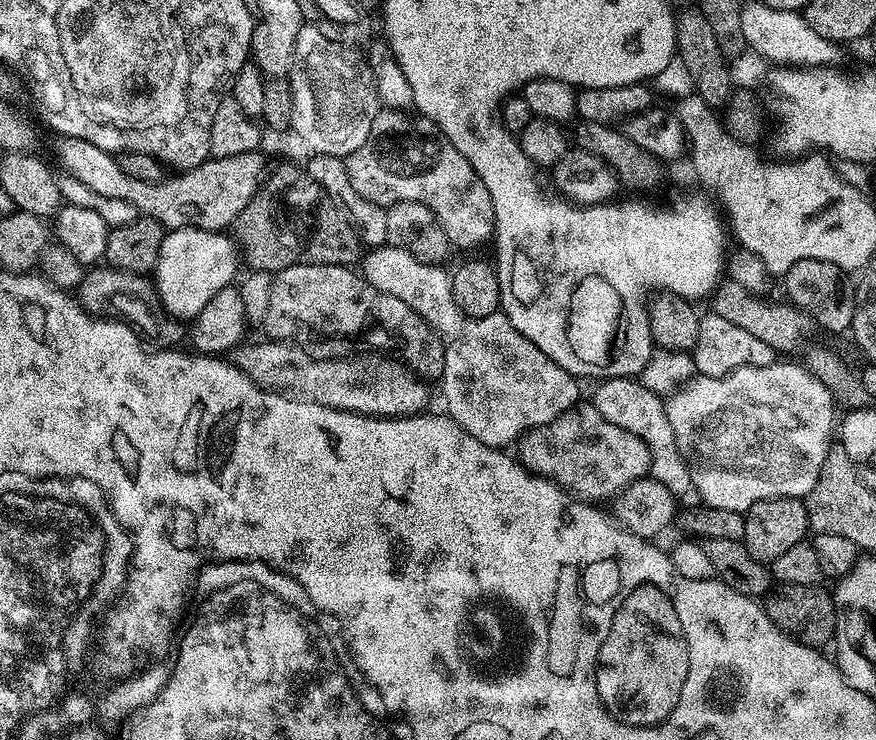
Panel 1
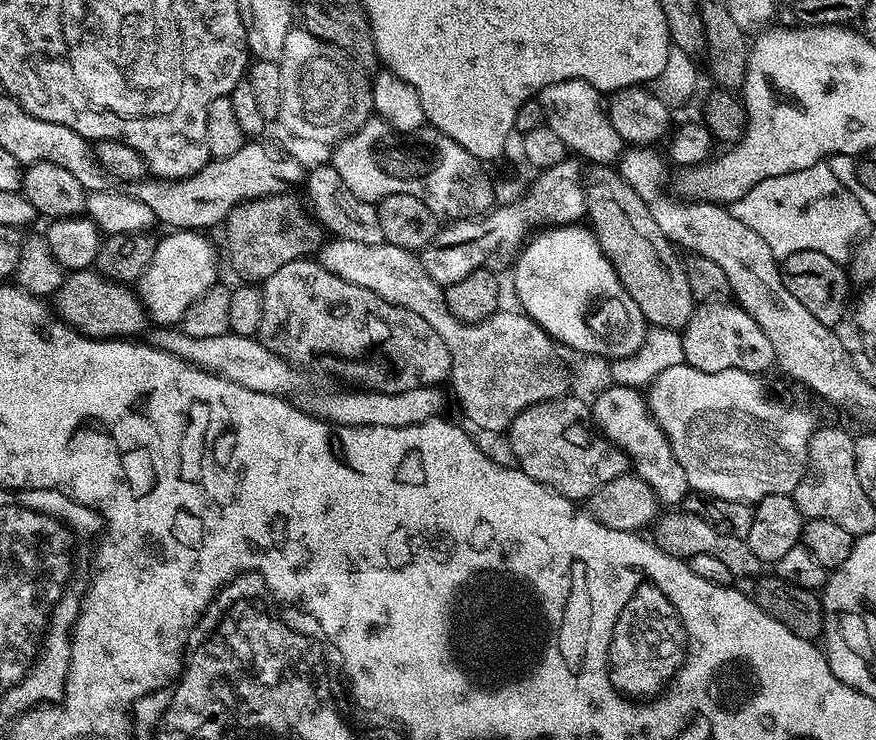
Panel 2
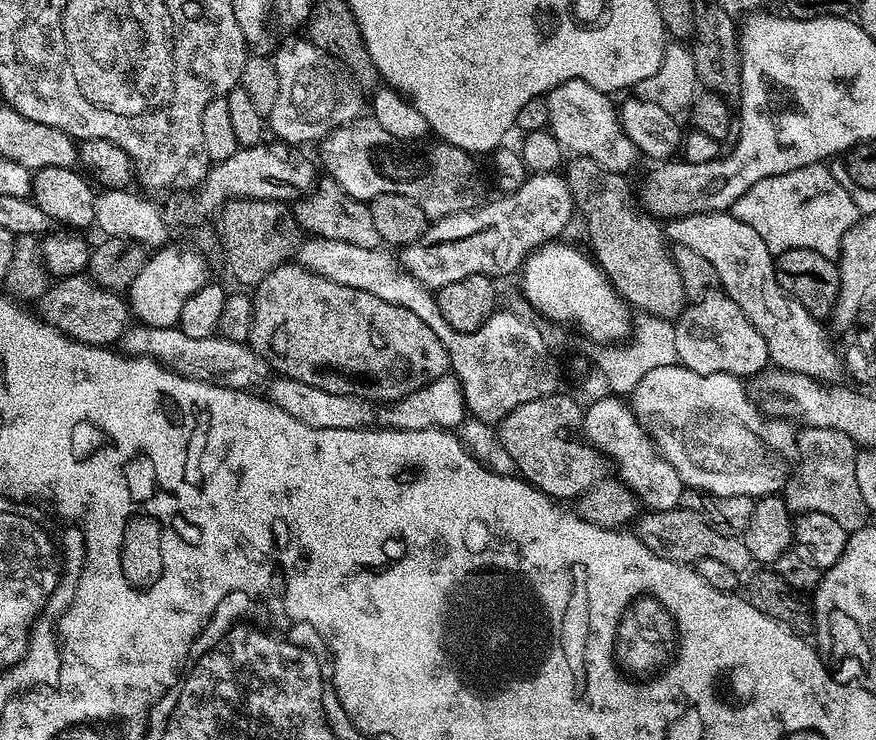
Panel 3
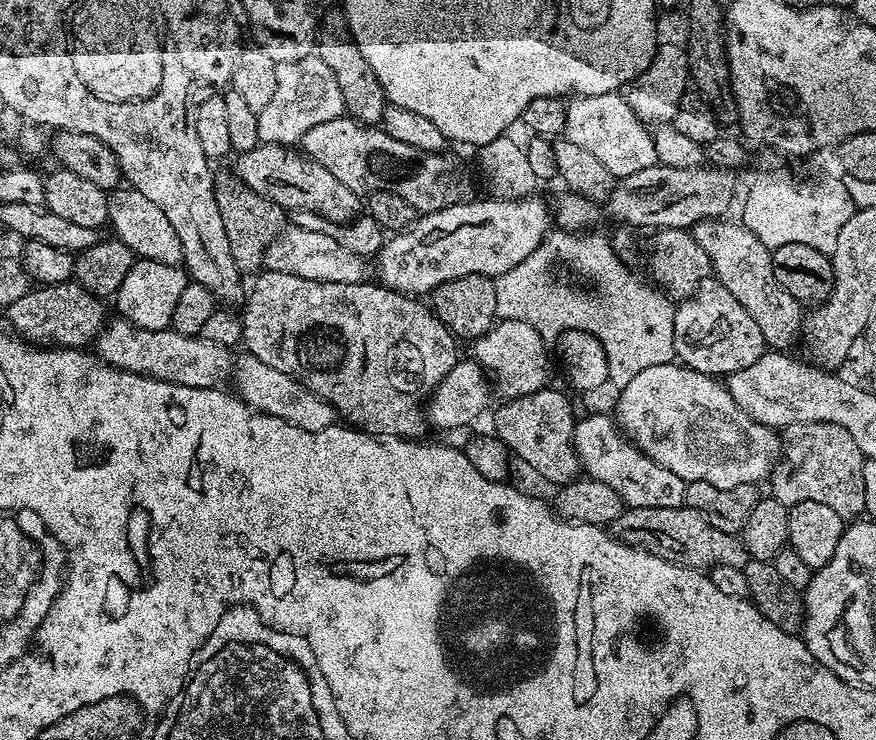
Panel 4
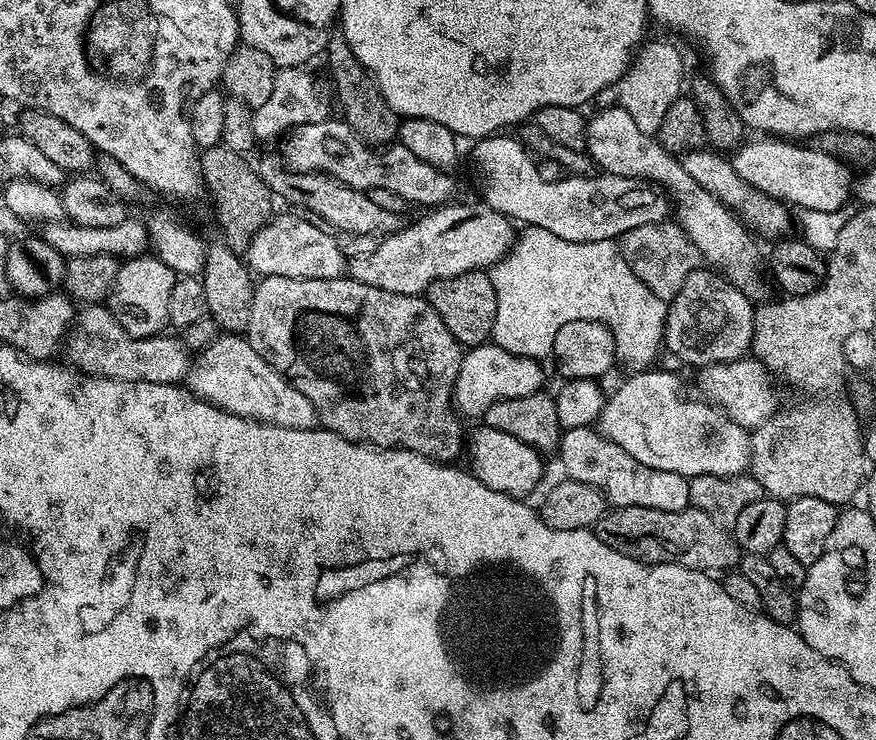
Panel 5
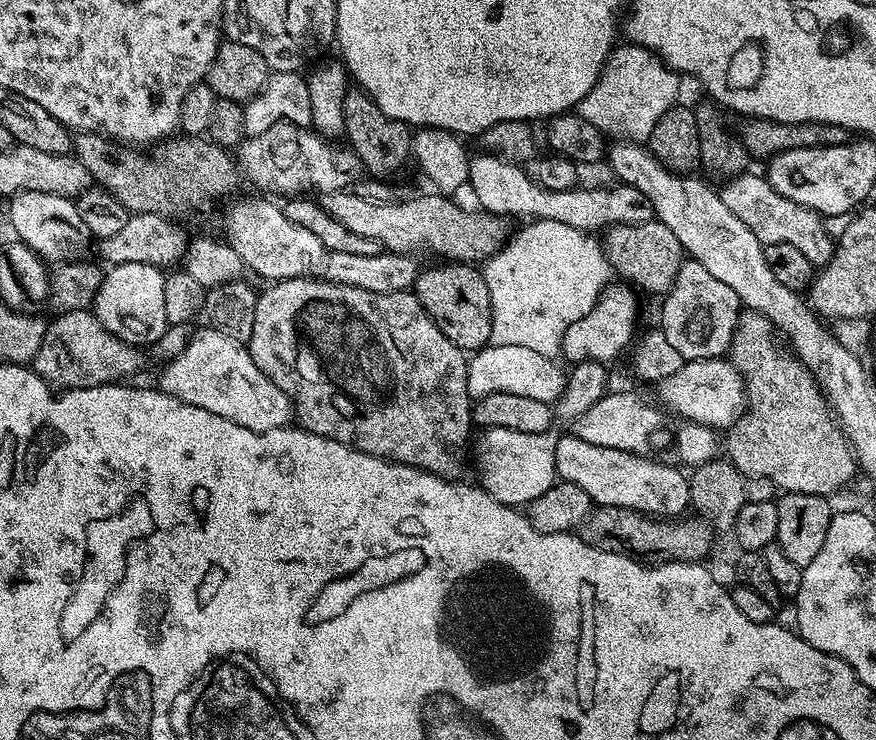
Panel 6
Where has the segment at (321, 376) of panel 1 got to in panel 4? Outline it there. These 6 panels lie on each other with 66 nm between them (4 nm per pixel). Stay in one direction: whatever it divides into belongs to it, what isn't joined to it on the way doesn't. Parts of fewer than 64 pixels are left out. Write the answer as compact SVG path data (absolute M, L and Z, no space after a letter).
M123 318L109 319L94 341L95 355L112 368L127 372L141 372L162 382L174 382L178 386L195 388L215 388L223 385L226 376L234 372L234 356L227 347L208 342L200 335L187 336L173 331L142 330L135 328Z

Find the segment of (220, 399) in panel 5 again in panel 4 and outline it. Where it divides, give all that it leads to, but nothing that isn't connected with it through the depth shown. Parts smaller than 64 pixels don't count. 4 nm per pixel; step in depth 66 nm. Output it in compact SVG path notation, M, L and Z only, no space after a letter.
M251 354L237 355L234 360L235 395L239 396L253 412L265 412L274 418L282 418L282 422L290 422L290 426L298 426L298 430L317 432L333 427L338 417L334 406L318 394L314 394L306 386L302 386L295 376L282 374L282 370L274 370L274 366L266 366Z

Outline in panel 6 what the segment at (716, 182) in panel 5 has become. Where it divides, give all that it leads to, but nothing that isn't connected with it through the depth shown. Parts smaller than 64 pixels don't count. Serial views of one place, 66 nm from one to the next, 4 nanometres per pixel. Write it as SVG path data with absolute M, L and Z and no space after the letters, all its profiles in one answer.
M749 170L739 176L731 177L725 188L721 187L719 193L722 202L727 209L742 220L747 227L758 238L763 245L786 242L802 250L806 258L810 258L813 266L825 266L832 261L834 255L834 240L824 233L825 221L820 213L813 208L807 208L801 204L790 202L790 198L782 198L774 186L763 175L755 176L755 171Z

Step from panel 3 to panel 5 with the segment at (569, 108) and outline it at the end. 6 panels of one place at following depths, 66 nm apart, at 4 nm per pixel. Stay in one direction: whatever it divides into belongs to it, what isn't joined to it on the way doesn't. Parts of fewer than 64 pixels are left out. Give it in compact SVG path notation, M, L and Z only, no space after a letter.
M614 104L611 105L612 108L606 108L600 111L598 114L594 115L587 121L585 127L585 147L586 151L589 155L589 159L596 165L596 163L601 167L599 168L605 175L610 175L614 177L628 177L634 178L635 180L649 180L652 183L656 183L661 185L665 191L667 191L669 195L669 199L673 202L674 205L674 218L675 221L680 225L683 231L687 234L692 242L699 248L699 252L701 257L713 268L719 270L727 279L731 280L731 282L736 285L736 287L742 290L749 290L748 288L752 287L754 284L754 280L756 278L754 274L754 268L752 266L752 260L757 256L758 250L756 248L755 242L752 240L750 234L751 231L747 228L747 225L740 220L740 218L732 212L731 209L725 207L723 203L716 196L710 194L708 190L704 187L699 186L698 182L691 178L690 174L686 173L683 163L671 152L665 150L664 147L661 146L660 142L653 136L647 132L644 132L638 128L638 124L634 122L634 118L630 117L630 114L625 108L621 108L620 105Z

